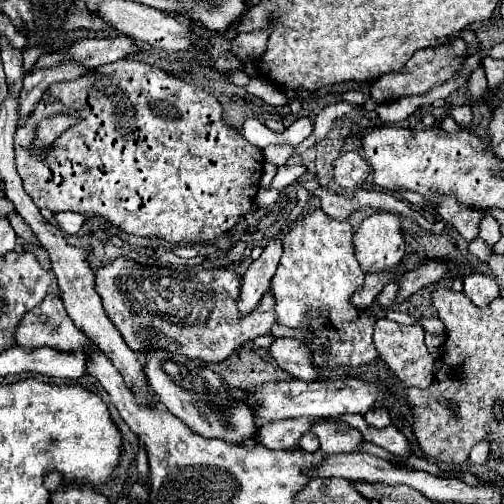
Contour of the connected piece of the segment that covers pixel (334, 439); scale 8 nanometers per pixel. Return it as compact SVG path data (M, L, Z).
M317 423L313 433L321 441L321 451L331 453L357 453L363 447L363 437L357 429L349 429L345 423Z

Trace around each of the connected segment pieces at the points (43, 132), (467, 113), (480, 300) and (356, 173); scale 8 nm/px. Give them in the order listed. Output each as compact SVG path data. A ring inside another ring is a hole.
M61 115L61 117L55 117L55 119L45 119L39 125L39 129L37 129L37 143L35 143L35 147L51 145L57 139L57 135L61 131L69 129L73 123L75 123L75 119L71 119L67 115Z
M461 105L461 107L455 107L453 111L451 111L451 115L453 115L453 119L461 125L461 127L469 127L471 125L471 121L473 121L473 115L471 115L471 107L469 105Z
M471 273L463 277L463 293L477 305L485 307L499 295L499 285L491 275Z
M343 153L333 161L333 179L339 187L357 189L369 175L371 167L359 153Z

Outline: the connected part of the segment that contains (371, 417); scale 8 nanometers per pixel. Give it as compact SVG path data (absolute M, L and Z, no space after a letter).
M377 407L377 409L371 409L367 415L364 415L367 423L377 427L377 429L383 429L391 423L391 417L389 417L389 411L385 407Z

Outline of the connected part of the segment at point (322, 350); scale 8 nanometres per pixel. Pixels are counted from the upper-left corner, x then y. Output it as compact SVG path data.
M315 209L307 213L301 221L293 225L293 229L283 239L283 257L275 277L271 279L271 293L275 297L273 309L277 313L277 323L291 327L291 329L305 329L307 331L307 347L313 355L313 365L319 369L359 369L363 365L371 365L379 359L379 353L373 345L373 329L377 317L367 311L359 309L351 303L351 297L361 291L365 273L355 259L355 245L353 245L353 227L349 223L333 221L325 215L323 209Z

